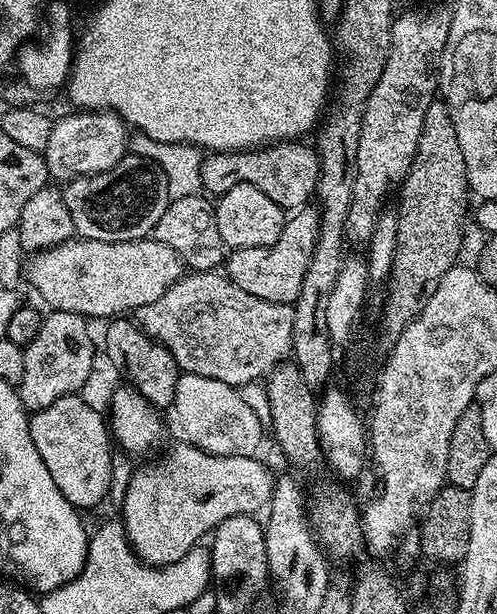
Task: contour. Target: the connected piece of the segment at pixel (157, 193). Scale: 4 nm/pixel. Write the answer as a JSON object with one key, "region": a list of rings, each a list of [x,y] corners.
{"region":[[[129,153],[118,165],[102,173],[67,180],[62,190],[75,234],[90,241],[147,239],[155,232],[170,202],[167,178],[160,168],[149,159]]]}

